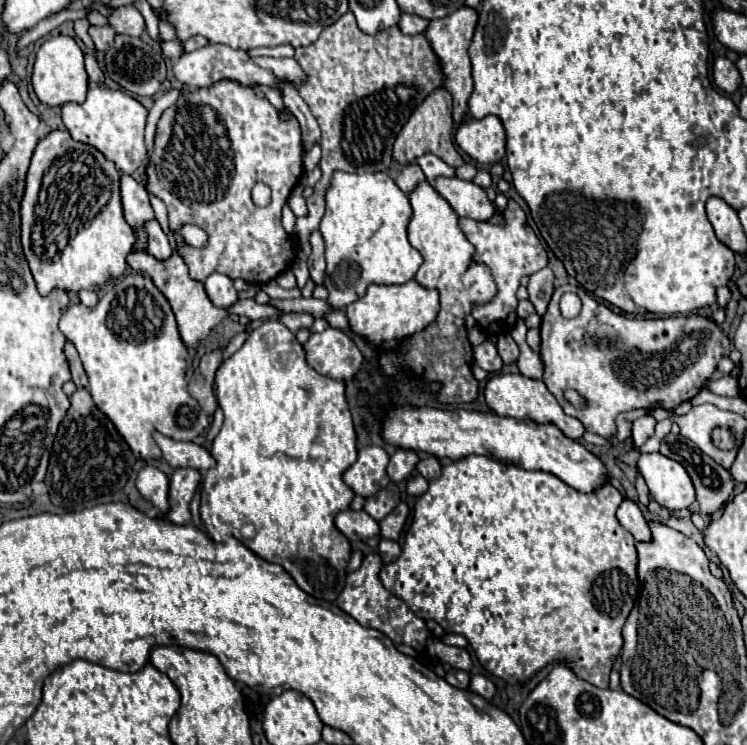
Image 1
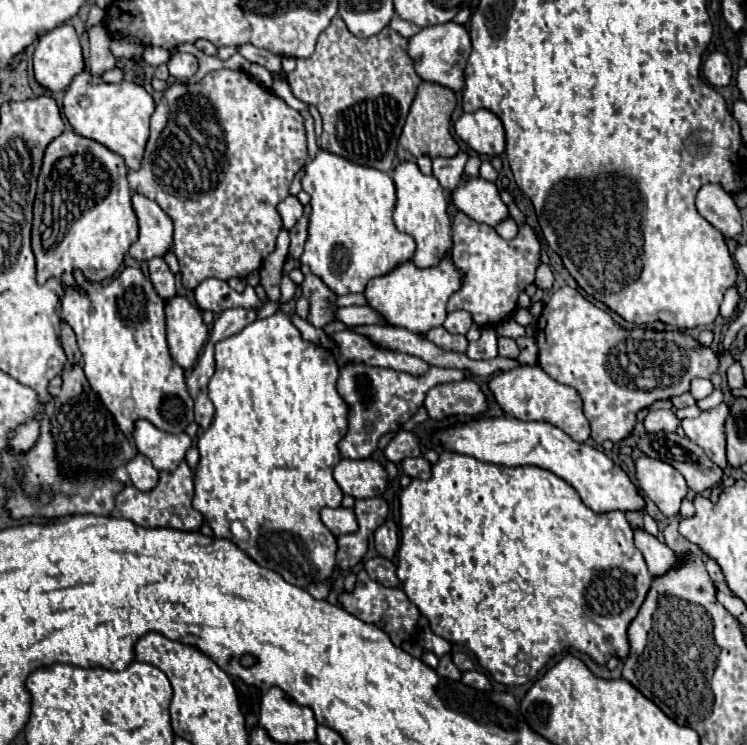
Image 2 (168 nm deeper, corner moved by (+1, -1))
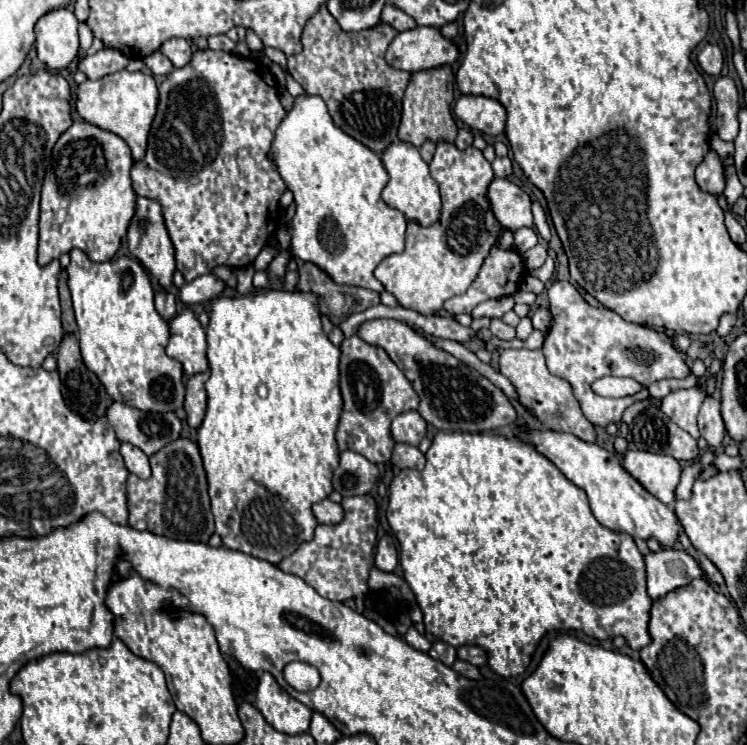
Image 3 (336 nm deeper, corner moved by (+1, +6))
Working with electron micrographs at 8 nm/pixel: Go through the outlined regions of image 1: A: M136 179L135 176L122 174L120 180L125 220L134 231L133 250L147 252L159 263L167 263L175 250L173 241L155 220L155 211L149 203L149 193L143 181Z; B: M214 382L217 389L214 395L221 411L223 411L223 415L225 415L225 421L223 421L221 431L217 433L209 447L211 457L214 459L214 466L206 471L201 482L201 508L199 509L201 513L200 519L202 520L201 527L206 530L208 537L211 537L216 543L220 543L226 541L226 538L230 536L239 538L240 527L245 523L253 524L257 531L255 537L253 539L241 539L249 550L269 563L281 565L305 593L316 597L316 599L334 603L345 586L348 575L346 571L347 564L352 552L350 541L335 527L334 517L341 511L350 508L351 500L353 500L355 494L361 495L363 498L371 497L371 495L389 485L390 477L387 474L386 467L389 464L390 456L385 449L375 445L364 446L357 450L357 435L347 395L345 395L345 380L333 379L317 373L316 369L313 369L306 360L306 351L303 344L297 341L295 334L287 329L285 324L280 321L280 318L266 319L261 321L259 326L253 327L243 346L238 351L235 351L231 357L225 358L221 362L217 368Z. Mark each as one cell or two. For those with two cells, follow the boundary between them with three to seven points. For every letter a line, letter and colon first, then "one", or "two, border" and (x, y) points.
A: two, border (154, 220), (151, 219), (146, 224), (146, 251)
B: two, border (358, 450), (356, 458), (341, 475), (342, 480), (356, 493)

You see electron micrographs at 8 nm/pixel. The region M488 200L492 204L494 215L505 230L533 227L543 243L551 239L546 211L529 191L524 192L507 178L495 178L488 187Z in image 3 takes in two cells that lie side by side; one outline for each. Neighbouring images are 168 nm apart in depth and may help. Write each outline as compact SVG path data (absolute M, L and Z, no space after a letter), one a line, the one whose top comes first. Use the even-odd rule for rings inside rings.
M495 178L488 187L488 200L494 215L505 230L520 227L534 228L532 217L533 196L507 178Z
M533 200L532 202L532 217L533 217L533 223L534 228L536 229L536 233L538 233L538 236L540 240L543 243L549 242L551 239L551 228L549 222L547 222L547 214L545 209L541 207L541 204Z

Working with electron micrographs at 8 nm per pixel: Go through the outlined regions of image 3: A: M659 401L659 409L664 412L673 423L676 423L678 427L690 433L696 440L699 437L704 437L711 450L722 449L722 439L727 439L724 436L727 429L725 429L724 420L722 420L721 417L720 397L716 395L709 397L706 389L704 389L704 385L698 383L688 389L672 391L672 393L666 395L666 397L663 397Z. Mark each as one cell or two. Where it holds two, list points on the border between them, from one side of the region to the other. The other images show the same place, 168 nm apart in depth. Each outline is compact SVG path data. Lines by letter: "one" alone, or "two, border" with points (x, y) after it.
A: two, border (708, 397), (699, 406), (696, 416), (696, 424), (701, 436)

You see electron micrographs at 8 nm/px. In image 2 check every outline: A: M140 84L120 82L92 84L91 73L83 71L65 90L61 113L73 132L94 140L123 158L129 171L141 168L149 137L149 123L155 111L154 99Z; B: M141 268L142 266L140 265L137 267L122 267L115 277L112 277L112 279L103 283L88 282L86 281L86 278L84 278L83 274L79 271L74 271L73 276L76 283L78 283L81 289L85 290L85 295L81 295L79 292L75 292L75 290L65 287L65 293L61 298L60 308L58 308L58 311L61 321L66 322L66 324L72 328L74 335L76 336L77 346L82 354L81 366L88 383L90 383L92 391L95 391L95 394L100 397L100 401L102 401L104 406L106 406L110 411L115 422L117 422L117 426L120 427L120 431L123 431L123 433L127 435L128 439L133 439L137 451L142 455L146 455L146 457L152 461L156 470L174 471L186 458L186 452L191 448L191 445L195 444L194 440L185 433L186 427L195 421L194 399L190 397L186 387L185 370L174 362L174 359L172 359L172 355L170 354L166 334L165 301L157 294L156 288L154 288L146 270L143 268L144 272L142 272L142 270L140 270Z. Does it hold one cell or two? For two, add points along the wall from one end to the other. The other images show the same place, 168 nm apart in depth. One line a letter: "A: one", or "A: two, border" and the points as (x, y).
A: one
B: two, border (184, 433), (164, 431), (147, 419), (142, 418), (133, 427), (133, 438)

